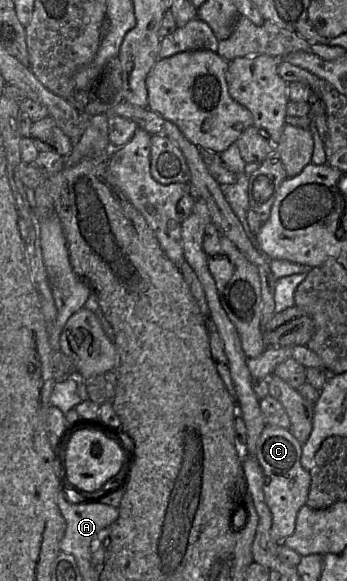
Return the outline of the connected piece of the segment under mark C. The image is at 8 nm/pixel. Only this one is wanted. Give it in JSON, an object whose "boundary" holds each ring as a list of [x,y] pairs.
{"boundary":[[[265,425],[255,451],[255,459],[264,474],[264,497],[272,514],[270,536],[276,543],[290,537],[296,527],[297,514],[306,504],[310,484],[310,472],[301,465],[302,444],[289,429]]]}

